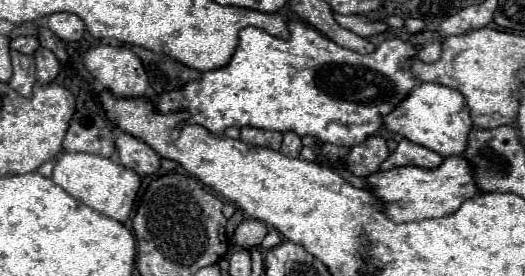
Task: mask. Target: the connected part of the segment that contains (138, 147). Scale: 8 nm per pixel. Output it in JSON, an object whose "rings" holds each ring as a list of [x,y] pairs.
{"rings":[[[120,133],[116,139],[116,149],[120,163],[124,167],[130,167],[138,175],[154,175],[160,171],[160,157],[140,139],[128,133]]]}

